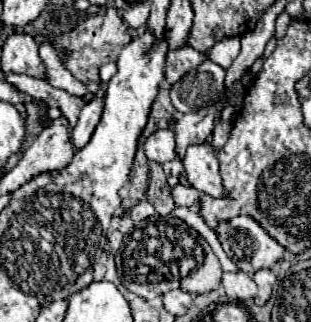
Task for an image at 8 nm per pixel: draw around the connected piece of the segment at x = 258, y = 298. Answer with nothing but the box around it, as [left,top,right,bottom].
[253,269,277,305]

